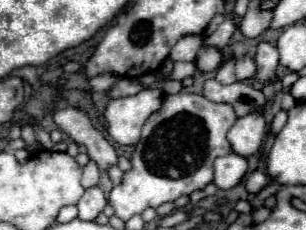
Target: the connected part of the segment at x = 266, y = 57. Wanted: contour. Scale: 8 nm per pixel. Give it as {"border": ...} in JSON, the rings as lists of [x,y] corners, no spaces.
{"border":[[[260,43],[254,61],[258,65],[256,77],[260,81],[268,81],[268,79],[276,77],[276,67],[278,67],[278,51],[276,51],[276,47],[272,47],[270,43]]]}

